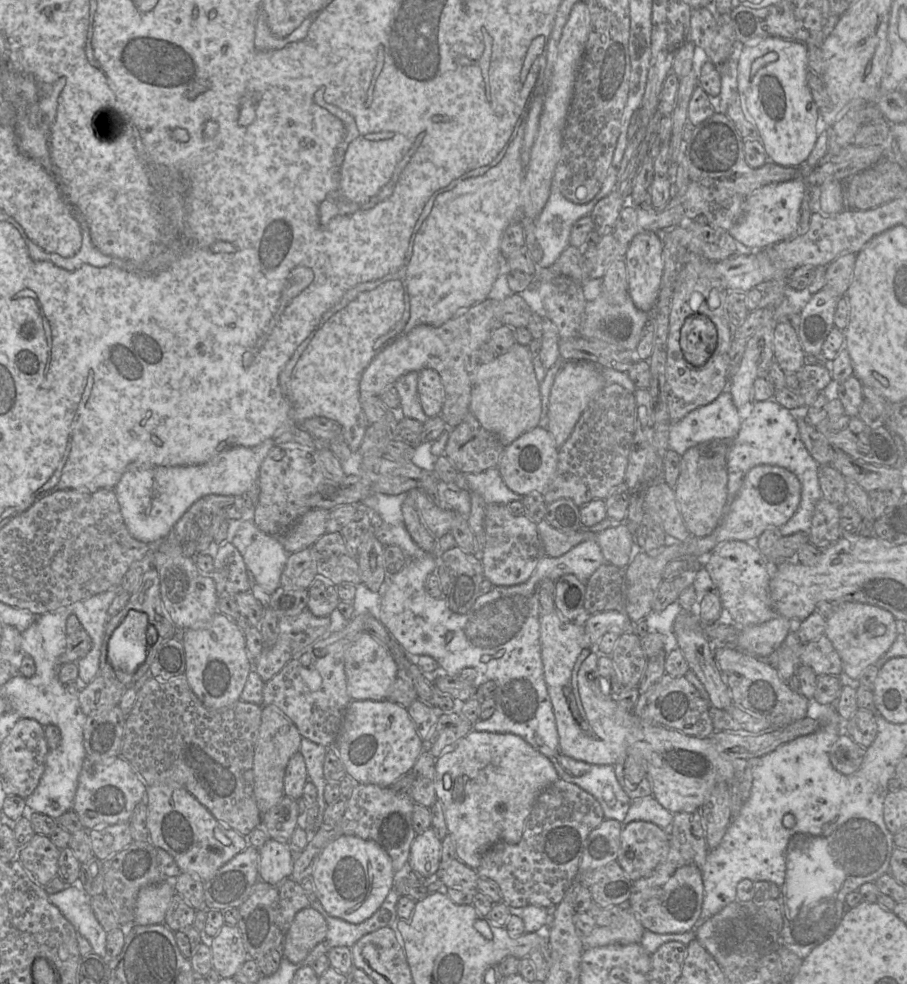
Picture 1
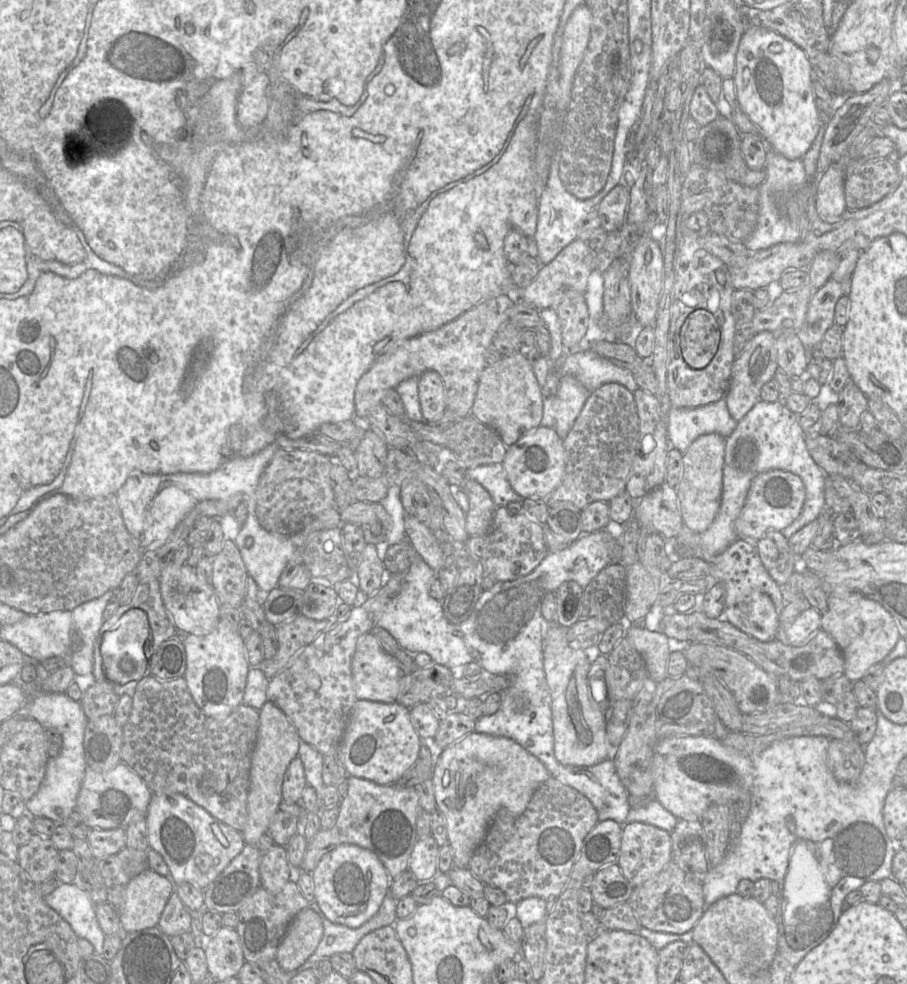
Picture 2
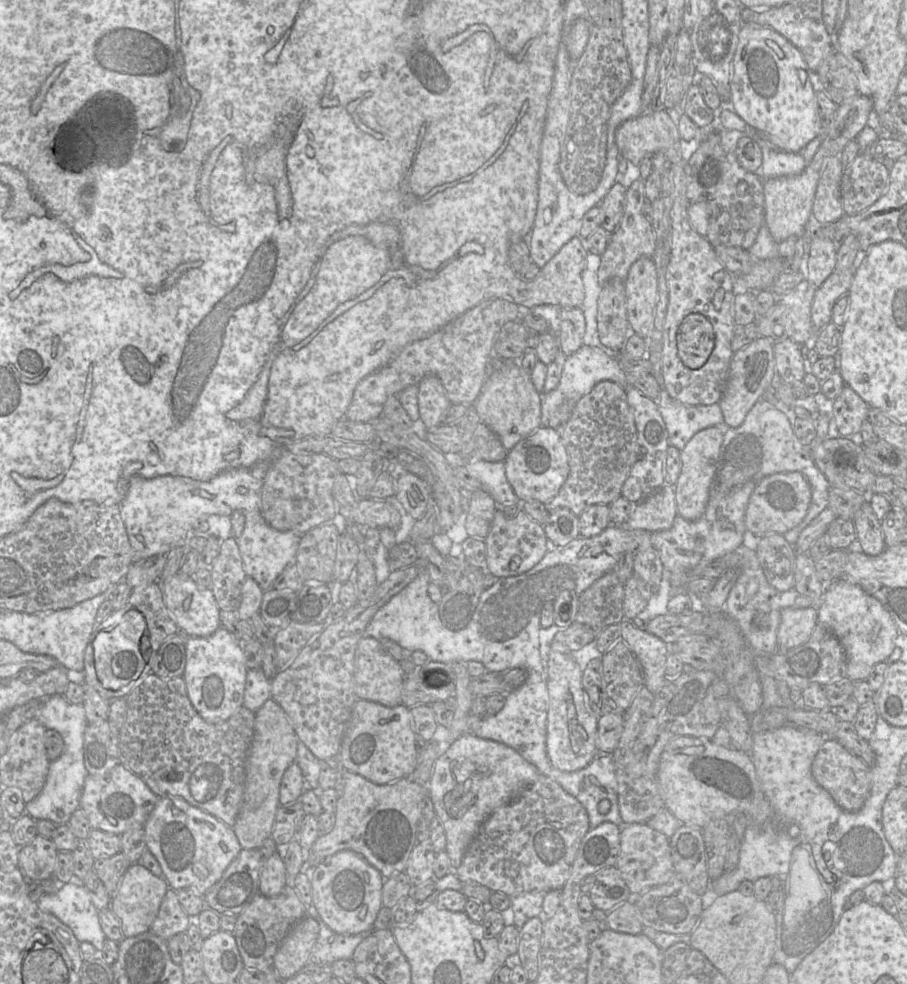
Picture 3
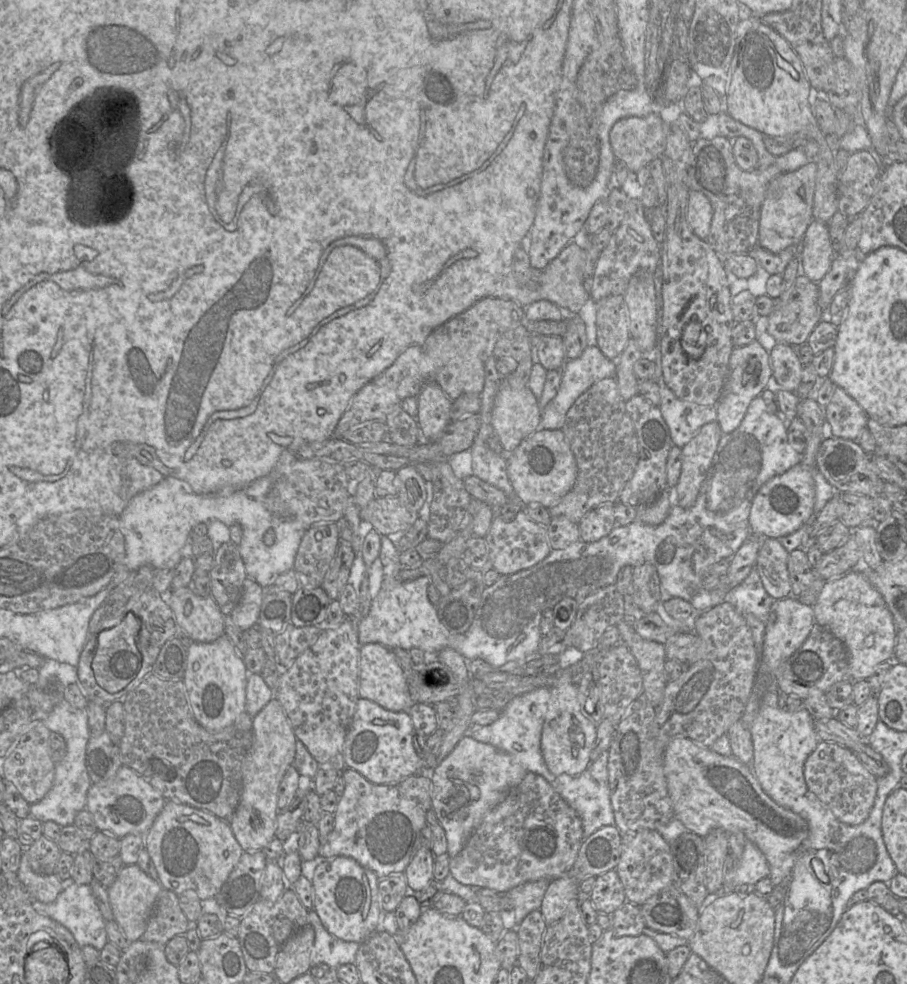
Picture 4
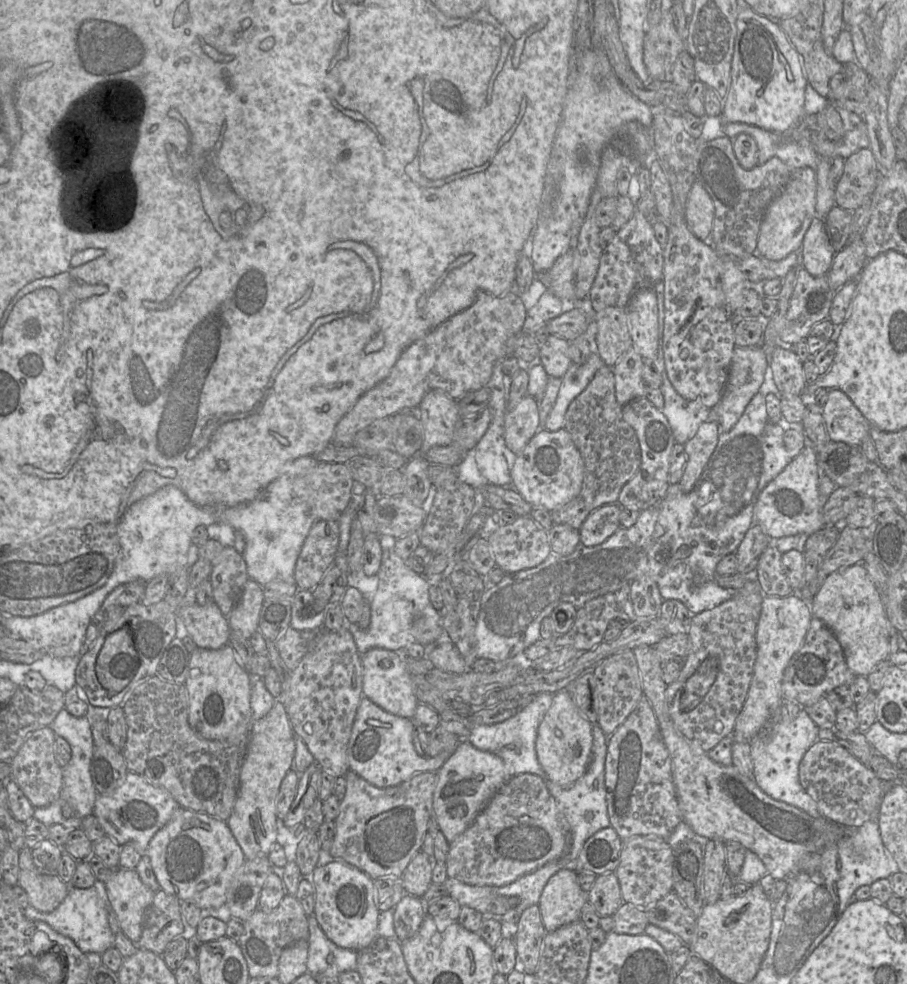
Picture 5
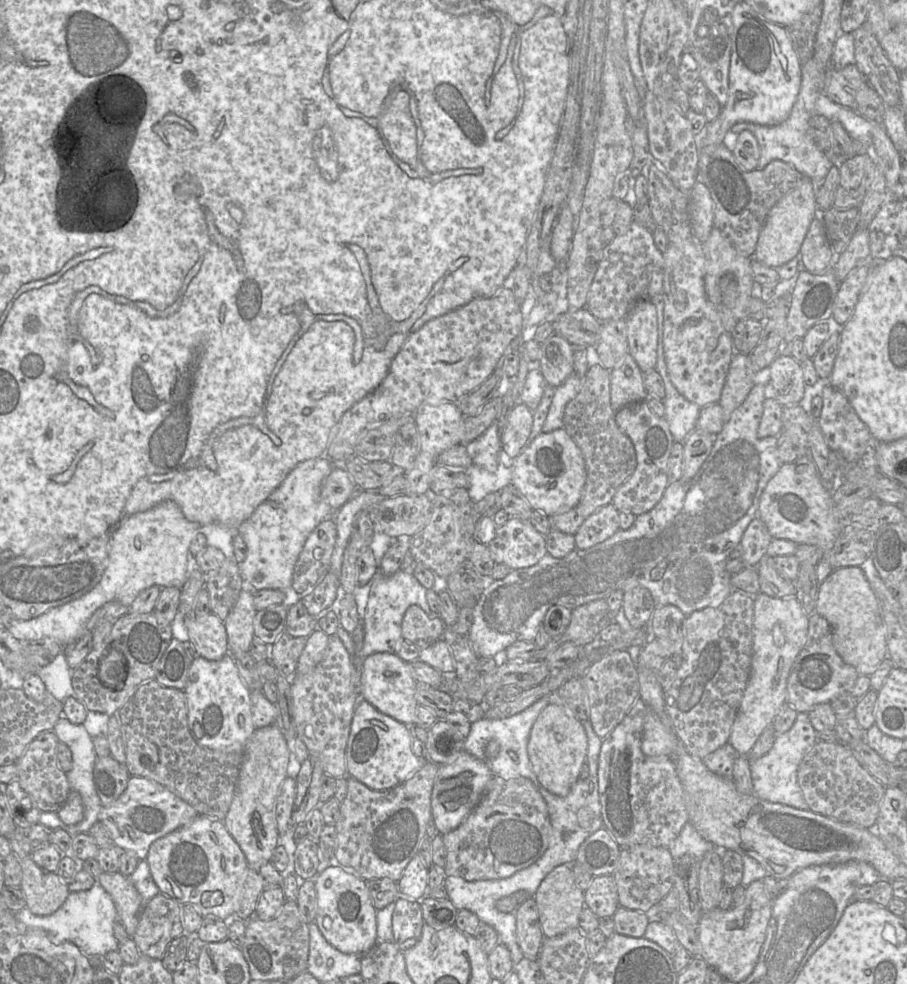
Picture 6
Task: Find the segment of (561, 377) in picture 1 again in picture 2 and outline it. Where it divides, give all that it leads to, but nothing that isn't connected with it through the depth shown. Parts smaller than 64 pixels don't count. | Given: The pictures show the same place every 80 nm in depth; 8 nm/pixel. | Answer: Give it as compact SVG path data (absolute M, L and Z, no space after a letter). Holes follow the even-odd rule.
M573 376L560 379L554 401L554 429L561 440L569 434L590 394Z

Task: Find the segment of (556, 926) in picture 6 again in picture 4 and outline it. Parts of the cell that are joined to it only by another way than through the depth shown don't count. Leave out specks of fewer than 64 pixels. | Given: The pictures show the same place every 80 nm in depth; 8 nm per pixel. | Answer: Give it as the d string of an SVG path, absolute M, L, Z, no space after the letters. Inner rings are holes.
M569 874L549 882L539 909L547 925L565 914L571 900L578 898L580 904L582 895L578 884Z

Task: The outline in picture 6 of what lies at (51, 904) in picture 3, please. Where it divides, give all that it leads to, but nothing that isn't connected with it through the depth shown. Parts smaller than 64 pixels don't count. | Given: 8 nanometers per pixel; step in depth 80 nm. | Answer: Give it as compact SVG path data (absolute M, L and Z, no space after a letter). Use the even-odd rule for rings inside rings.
M98 883L86 891L70 892L64 904L53 914L34 915L26 907L15 913L16 919L28 928L45 931L54 944L71 942L87 957L104 957L118 950L119 942L114 936L114 924L118 912L112 897Z

